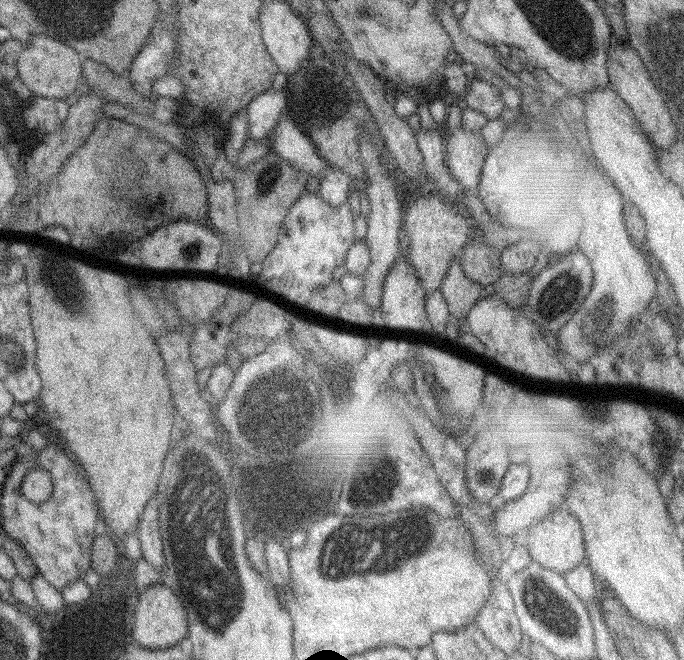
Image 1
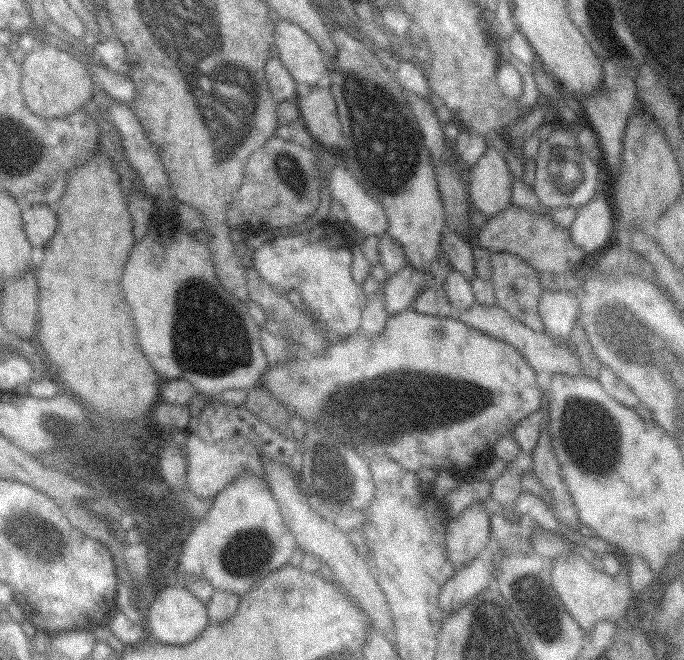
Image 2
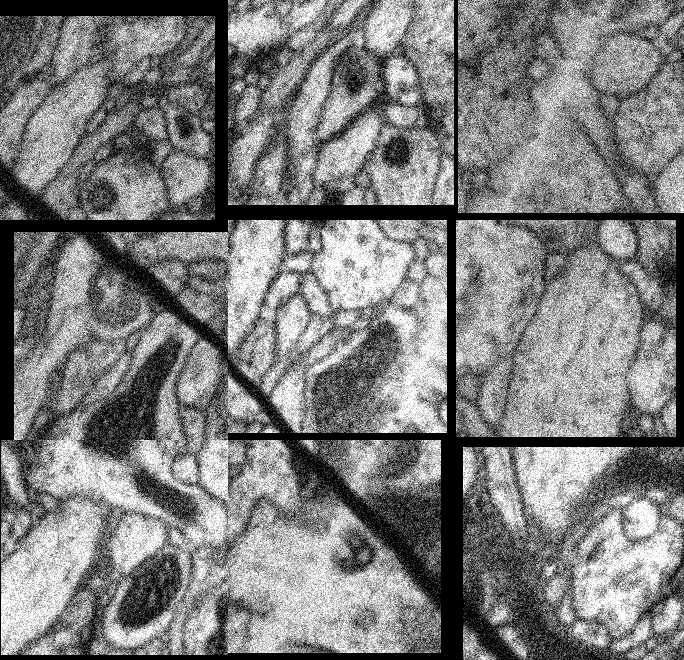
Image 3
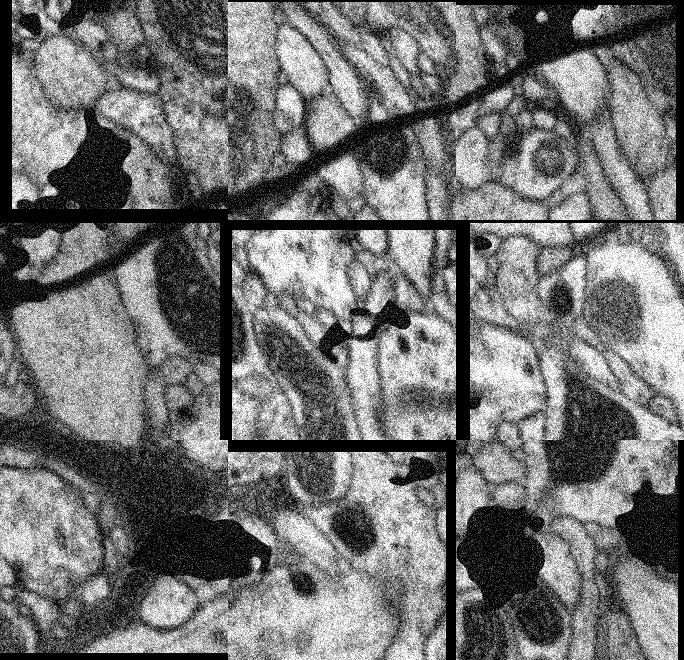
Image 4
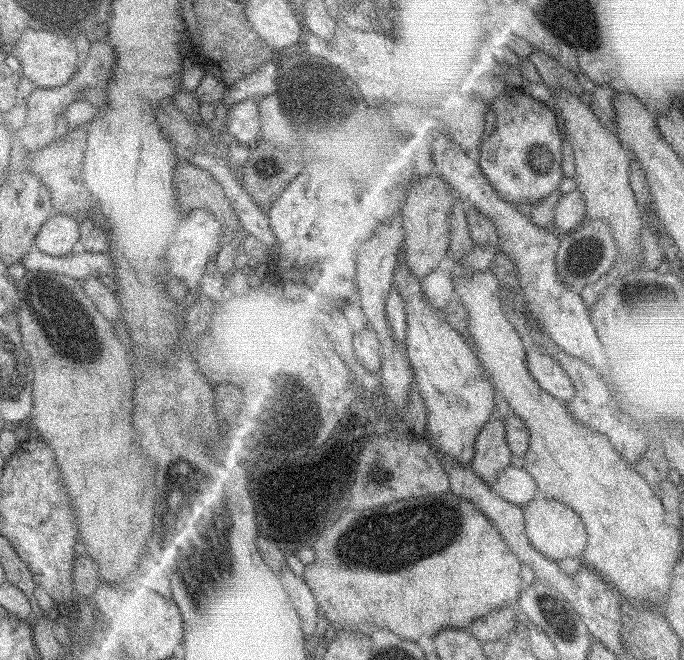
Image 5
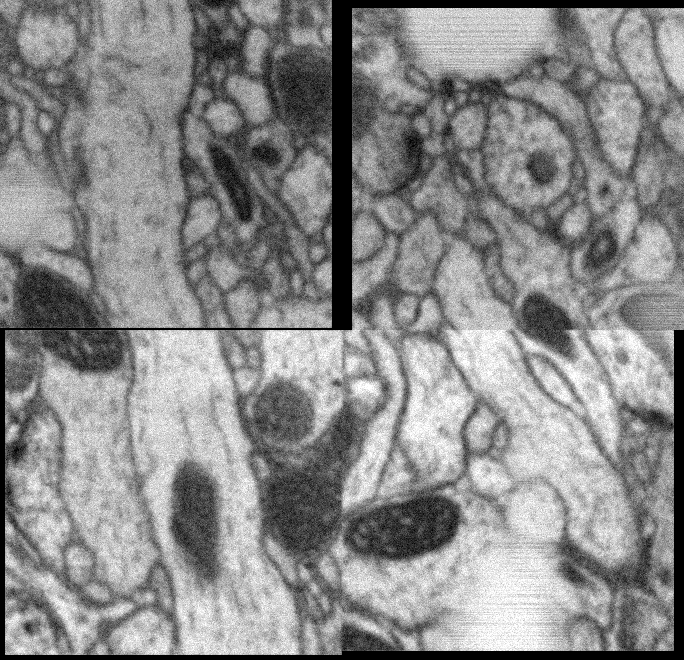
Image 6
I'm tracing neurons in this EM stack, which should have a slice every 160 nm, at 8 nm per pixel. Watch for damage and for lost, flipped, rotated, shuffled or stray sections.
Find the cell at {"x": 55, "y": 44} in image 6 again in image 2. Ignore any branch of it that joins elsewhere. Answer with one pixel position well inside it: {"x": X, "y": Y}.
{"x": 55, "y": 84}

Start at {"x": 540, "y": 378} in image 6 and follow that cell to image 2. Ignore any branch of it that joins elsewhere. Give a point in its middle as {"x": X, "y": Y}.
{"x": 430, "y": 392}

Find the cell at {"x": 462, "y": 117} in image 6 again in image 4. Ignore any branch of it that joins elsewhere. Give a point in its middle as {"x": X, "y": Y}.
{"x": 468, "y": 160}

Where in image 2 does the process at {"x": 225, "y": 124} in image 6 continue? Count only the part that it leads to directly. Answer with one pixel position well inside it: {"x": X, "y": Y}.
{"x": 282, "y": 86}

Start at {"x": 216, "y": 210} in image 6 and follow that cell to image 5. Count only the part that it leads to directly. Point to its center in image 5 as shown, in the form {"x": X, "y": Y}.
{"x": 200, "y": 235}

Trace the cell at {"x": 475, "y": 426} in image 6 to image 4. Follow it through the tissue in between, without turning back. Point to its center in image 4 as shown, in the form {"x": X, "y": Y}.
{"x": 464, "y": 506}

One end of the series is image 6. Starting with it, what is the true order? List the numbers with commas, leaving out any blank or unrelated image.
6, 5, 1, 3, 4, 2

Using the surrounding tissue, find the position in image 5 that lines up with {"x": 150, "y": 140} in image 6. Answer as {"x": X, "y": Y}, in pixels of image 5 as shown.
{"x": 157, "y": 149}

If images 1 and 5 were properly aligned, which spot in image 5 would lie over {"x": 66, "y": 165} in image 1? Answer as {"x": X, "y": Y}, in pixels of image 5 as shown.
{"x": 66, "y": 157}

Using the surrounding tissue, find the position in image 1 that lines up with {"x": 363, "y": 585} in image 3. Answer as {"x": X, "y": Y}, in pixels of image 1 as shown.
{"x": 318, "y": 594}

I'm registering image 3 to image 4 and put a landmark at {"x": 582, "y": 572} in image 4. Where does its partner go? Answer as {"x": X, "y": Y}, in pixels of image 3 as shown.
{"x": 104, "y": 556}

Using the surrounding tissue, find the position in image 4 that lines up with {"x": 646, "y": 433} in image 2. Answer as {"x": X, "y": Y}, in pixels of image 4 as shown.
{"x": 657, "y": 430}

